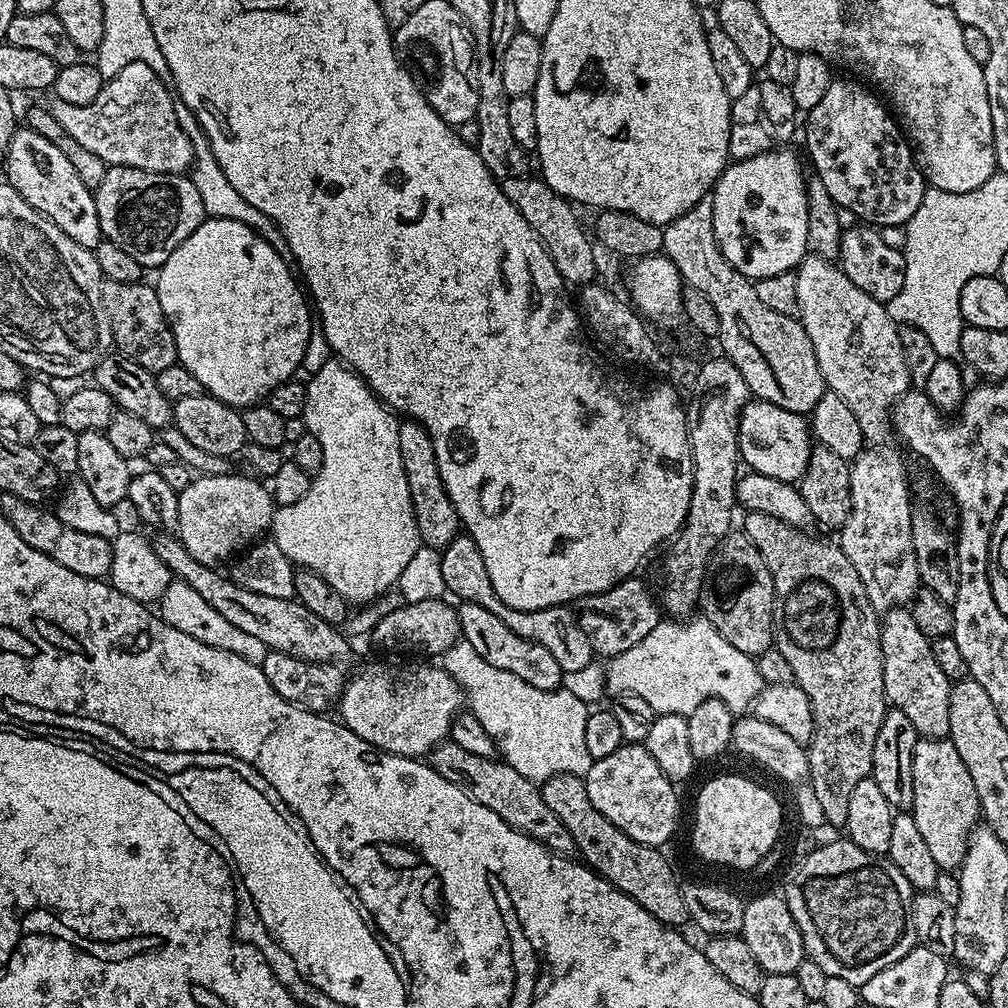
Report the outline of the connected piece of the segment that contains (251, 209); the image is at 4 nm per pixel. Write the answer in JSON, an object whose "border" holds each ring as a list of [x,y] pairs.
{"border":[[[177,103],[176,113],[180,119],[182,130],[186,130],[186,134],[192,143],[194,159],[190,175],[194,186],[198,186],[198,194],[202,194],[202,206],[204,207],[205,217],[214,220],[230,218],[234,222],[242,222],[246,226],[250,226],[250,230],[257,232],[266,242],[270,242],[270,246],[274,246],[274,250],[278,250],[280,256],[291,257],[290,246],[286,242],[282,230],[277,226],[276,221],[271,220],[266,214],[262,214],[262,210],[257,210],[255,206],[250,206],[250,202],[246,202],[246,198],[242,198],[242,194],[238,194],[238,190],[234,190],[234,186],[230,186],[230,182],[226,178],[226,174],[222,174],[222,166],[218,166],[218,162],[212,153],[210,142],[204,136],[202,129],[200,129],[200,124],[196,121],[196,116],[193,112],[185,104]]]}

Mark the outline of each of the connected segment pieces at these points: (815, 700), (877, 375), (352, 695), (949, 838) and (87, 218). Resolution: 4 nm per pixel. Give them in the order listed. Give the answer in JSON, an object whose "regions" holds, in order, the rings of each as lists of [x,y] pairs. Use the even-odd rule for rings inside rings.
{"regions":[[[[750,512],[743,518],[745,519],[744,525],[742,525],[744,535],[750,538],[750,542],[754,542],[758,554],[762,554],[762,558],[774,578],[779,624],[774,632],[774,646],[780,651],[782,658],[786,658],[786,662],[792,671],[794,683],[802,690],[806,690],[806,694],[810,698],[810,710],[814,710],[814,726],[816,729],[806,748],[808,753],[808,780],[815,796],[818,797],[819,804],[822,805],[824,824],[827,827],[830,826],[840,830],[844,828],[846,814],[850,811],[850,794],[854,791],[854,786],[858,786],[858,782],[869,779],[872,775],[874,738],[878,738],[878,726],[882,726],[884,714],[890,707],[888,701],[884,698],[884,683],[882,682],[882,662],[884,661],[882,646],[880,645],[882,624],[878,619],[878,613],[872,609],[870,602],[866,598],[866,590],[862,586],[862,578],[858,578],[858,570],[854,570],[854,566],[850,566],[850,558],[846,558],[846,554],[840,549],[839,543],[832,541],[831,544],[828,540],[819,540],[816,536],[807,536],[809,534],[807,531],[797,528],[794,524],[787,524],[784,520],[774,518],[770,514]]],[[[811,254],[805,256],[800,262],[800,267],[795,269],[795,274],[798,282],[798,306],[800,307],[798,319],[803,324],[806,334],[810,334],[810,342],[814,346],[814,354],[818,358],[818,366],[822,370],[822,378],[825,385],[831,391],[836,392],[838,398],[842,398],[842,402],[846,402],[846,406],[850,406],[850,410],[854,410],[854,418],[858,418],[858,426],[862,426],[862,434],[869,445],[887,445],[889,443],[888,439],[893,439],[894,436],[892,408],[896,404],[896,399],[902,393],[909,391],[910,388],[908,367],[906,366],[906,358],[902,354],[902,342],[898,342],[898,325],[896,321],[888,317],[888,309],[881,301],[870,298],[870,294],[866,294],[866,290],[858,290],[858,286],[854,286],[854,282],[850,282],[850,278],[844,273],[843,267],[837,266],[822,256],[813,256]]],[[[372,664],[345,683],[338,713],[344,725],[373,748],[395,756],[424,758],[449,739],[452,723],[461,713],[464,703],[463,691],[447,667],[435,668],[432,664]]],[[[917,739],[914,746],[914,802],[910,814],[914,822],[918,822],[922,839],[940,869],[959,869],[966,858],[968,841],[972,839],[972,830],[977,827],[981,814],[978,790],[974,790],[970,770],[966,770],[951,739]]],[[[26,126],[17,127],[6,161],[8,167],[7,183],[12,185],[34,210],[48,217],[62,234],[66,234],[78,246],[95,250],[102,241],[102,226],[98,222],[98,210],[93,189],[82,182],[78,170],[70,163],[70,158],[54,146],[42,134],[34,134]]]]}

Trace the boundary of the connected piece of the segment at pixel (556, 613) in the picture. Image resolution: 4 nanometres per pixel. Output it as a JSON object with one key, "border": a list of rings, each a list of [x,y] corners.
{"border":[[[461,534],[454,538],[450,546],[444,548],[441,553],[442,577],[449,593],[457,596],[457,601],[474,606],[482,606],[490,610],[497,618],[502,618],[514,634],[521,638],[530,638],[530,642],[538,642],[558,661],[564,673],[570,670],[582,670],[594,663],[594,653],[590,638],[586,638],[586,630],[582,630],[580,617],[571,607],[543,608],[542,610],[514,610],[498,598],[494,590],[494,582],[490,582],[490,574],[486,574],[486,562],[482,562],[482,550],[470,539],[467,534]]]}

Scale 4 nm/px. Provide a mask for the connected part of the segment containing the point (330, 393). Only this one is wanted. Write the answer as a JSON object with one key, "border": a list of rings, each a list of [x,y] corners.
{"border":[[[339,359],[328,360],[317,373],[307,377],[306,385],[304,425],[308,428],[308,435],[318,438],[318,442],[322,442],[322,470],[314,473],[310,490],[306,490],[306,498],[294,502],[294,506],[279,506],[275,509],[274,532],[280,535],[278,543],[282,554],[286,554],[286,558],[292,561],[293,565],[320,575],[347,602],[351,602],[353,605],[355,605],[354,603],[368,604],[371,600],[378,599],[387,588],[392,590],[397,587],[397,580],[402,574],[402,570],[409,565],[410,558],[413,558],[415,552],[421,547],[418,526],[414,518],[414,506],[410,498],[410,486],[406,486],[406,470],[402,466],[402,450],[398,450],[400,420],[397,413],[374,395],[372,387],[354,369],[349,368]]]}

